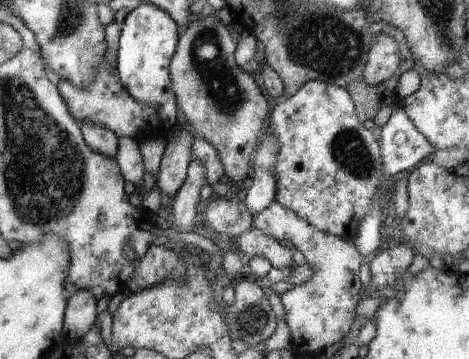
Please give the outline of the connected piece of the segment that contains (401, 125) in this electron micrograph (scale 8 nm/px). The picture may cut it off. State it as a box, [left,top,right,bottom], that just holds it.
[380,106,437,178]

